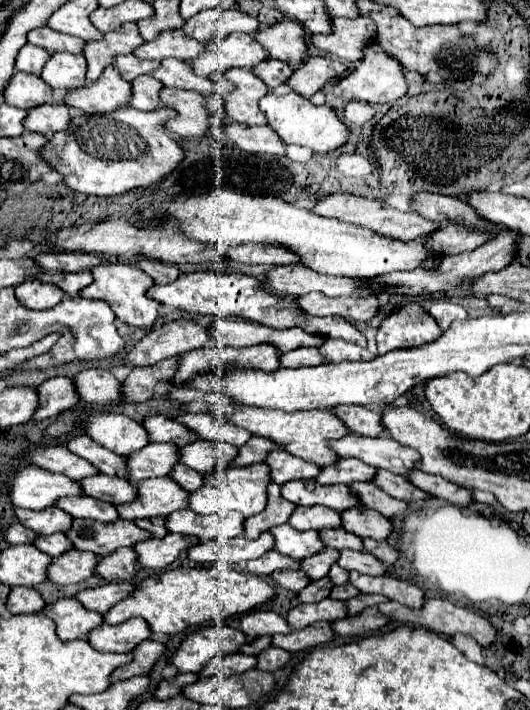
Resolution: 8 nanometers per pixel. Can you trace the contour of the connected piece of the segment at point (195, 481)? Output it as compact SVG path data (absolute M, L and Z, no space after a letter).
M184 464L176 466L176 470L172 470L170 476L172 476L180 486L184 486L188 492L202 488L202 486L204 486L204 480L206 480L206 474L200 474L200 472L196 472L196 470L192 470L192 468L184 466Z

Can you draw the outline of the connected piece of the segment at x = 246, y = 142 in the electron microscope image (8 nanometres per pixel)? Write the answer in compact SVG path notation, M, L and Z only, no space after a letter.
M226 124L226 128L212 126L212 134L220 136L226 132L228 140L246 152L264 152L264 154L286 154L286 144L270 126L244 126L244 124Z

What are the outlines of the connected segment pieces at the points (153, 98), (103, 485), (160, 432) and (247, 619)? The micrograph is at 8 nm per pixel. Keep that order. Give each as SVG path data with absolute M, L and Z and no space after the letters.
M154 76L136 78L136 82L132 82L130 106L140 108L140 110L156 110L156 108L160 108L160 92L162 92L162 88L164 88L164 84L160 84Z
M96 474L96 478L84 478L84 480L80 480L80 484L84 486L84 492L88 496L114 504L114 506L128 504L138 498L136 486L132 486L130 482L124 482L122 478L116 478L116 476Z
M150 416L144 420L144 428L150 434L150 442L172 442L176 446L186 446L190 442L200 440L200 436L188 430L184 424L176 424L176 420L166 416Z
M250 612L244 618L240 618L240 630L248 636L248 640L254 640L264 634L274 636L274 634L290 634L292 632L286 618L276 612Z

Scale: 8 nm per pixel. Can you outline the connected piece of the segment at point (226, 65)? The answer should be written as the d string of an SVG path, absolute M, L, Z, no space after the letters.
M230 34L228 38L212 38L206 54L200 54L190 66L194 66L196 74L210 76L214 72L224 74L230 68L254 68L266 58L268 52L252 36Z

